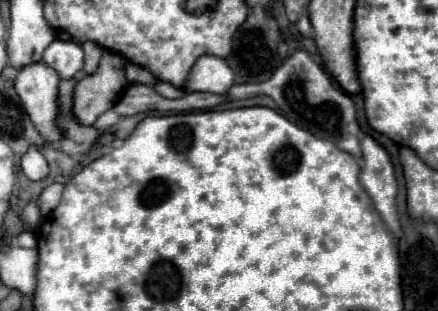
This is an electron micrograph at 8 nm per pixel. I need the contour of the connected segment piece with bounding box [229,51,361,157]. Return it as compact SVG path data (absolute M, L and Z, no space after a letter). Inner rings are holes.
M295 51L285 65L281 65L271 79L263 83L243 83L243 85L233 85L229 89L229 99L247 99L247 97L257 97L257 95L269 95L277 107L303 129L309 129L313 135L323 137L333 141L341 151L347 151L355 157L361 157L361 129L355 119L355 105L347 93L343 93L331 77L313 61L313 57L307 51Z

